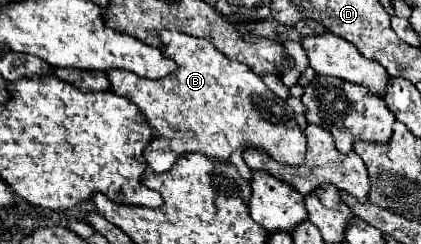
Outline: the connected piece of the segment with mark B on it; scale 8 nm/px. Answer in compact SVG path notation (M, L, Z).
M164 29L160 31L160 43L162 43L164 57L170 57L178 65L174 73L168 73L168 77L152 81L122 69L112 69L112 73L108 73L108 81L112 81L112 91L120 97L130 99L136 107L140 107L140 113L146 117L146 123L156 129L156 137L144 149L146 163L154 173L166 173L184 153L198 151L198 153L204 153L206 157L226 161L236 149L244 151L246 147L264 149L278 163L286 163L294 167L304 163L306 137L294 121L292 107L288 107L278 95L274 95L256 73L252 73L246 65L224 57L206 39Z

